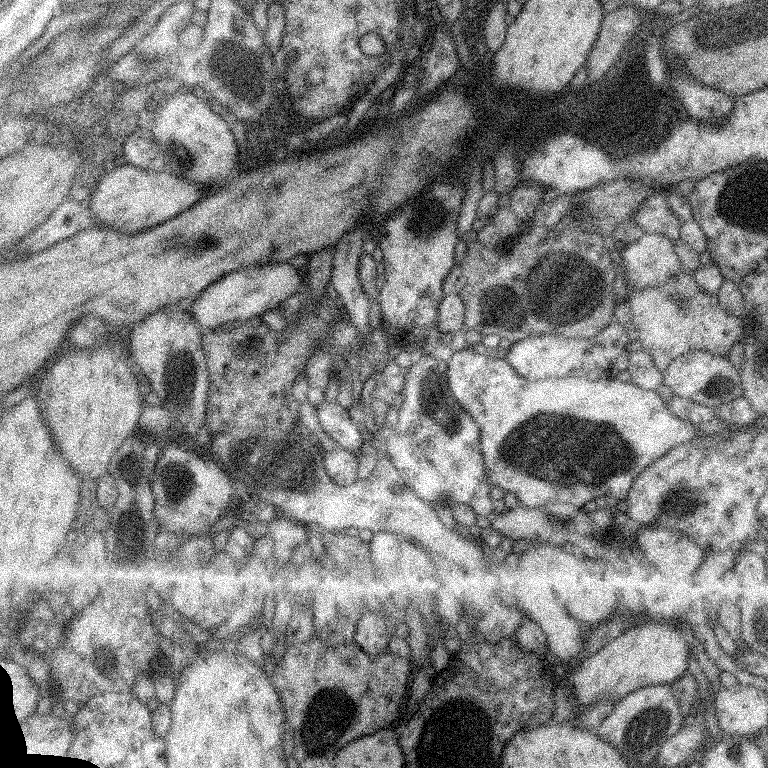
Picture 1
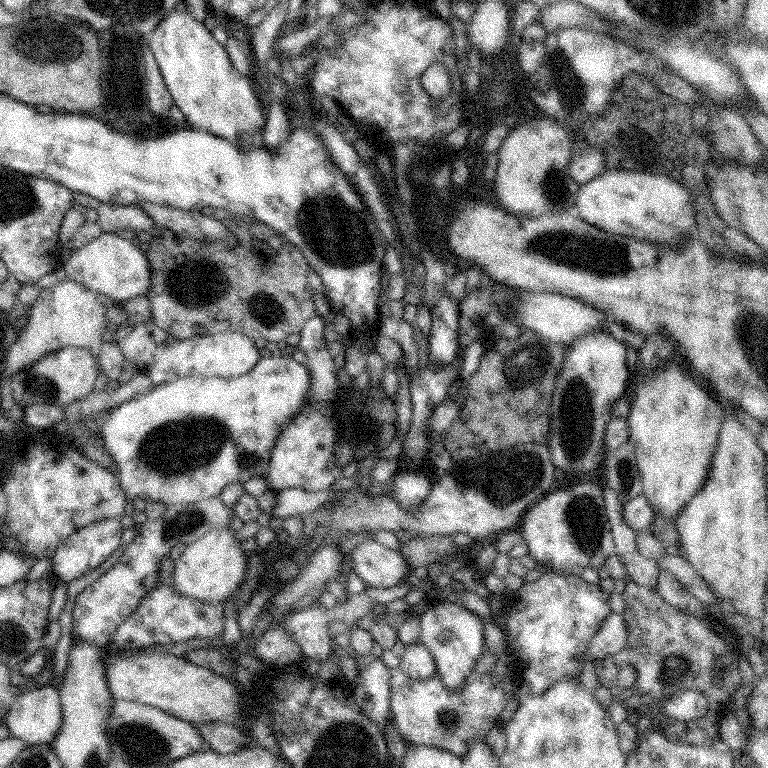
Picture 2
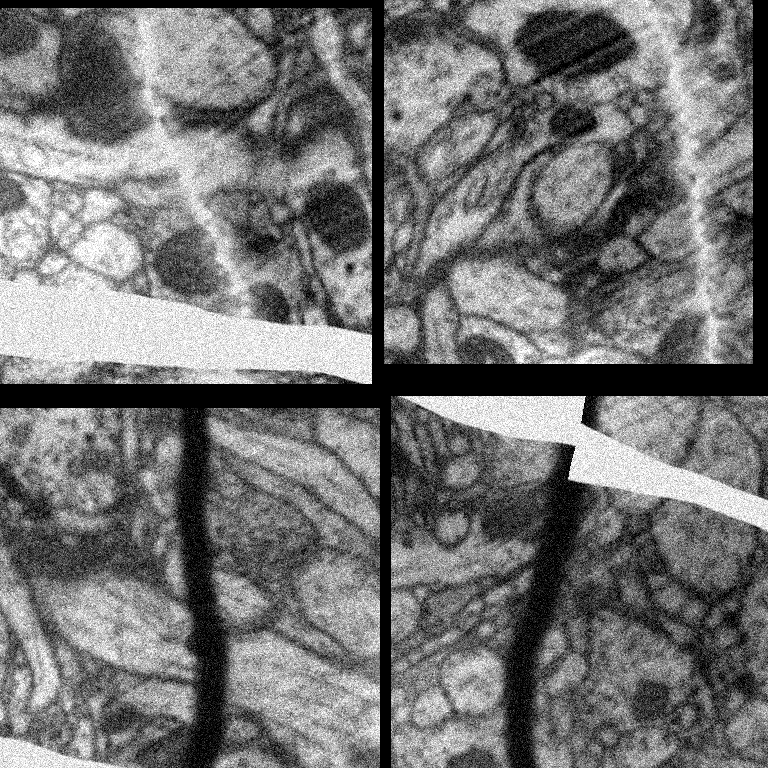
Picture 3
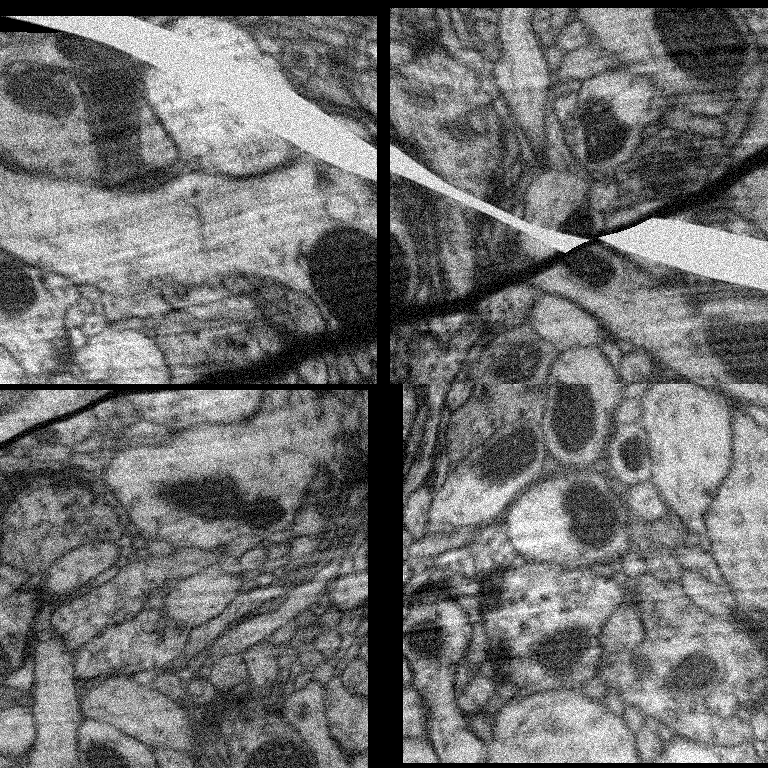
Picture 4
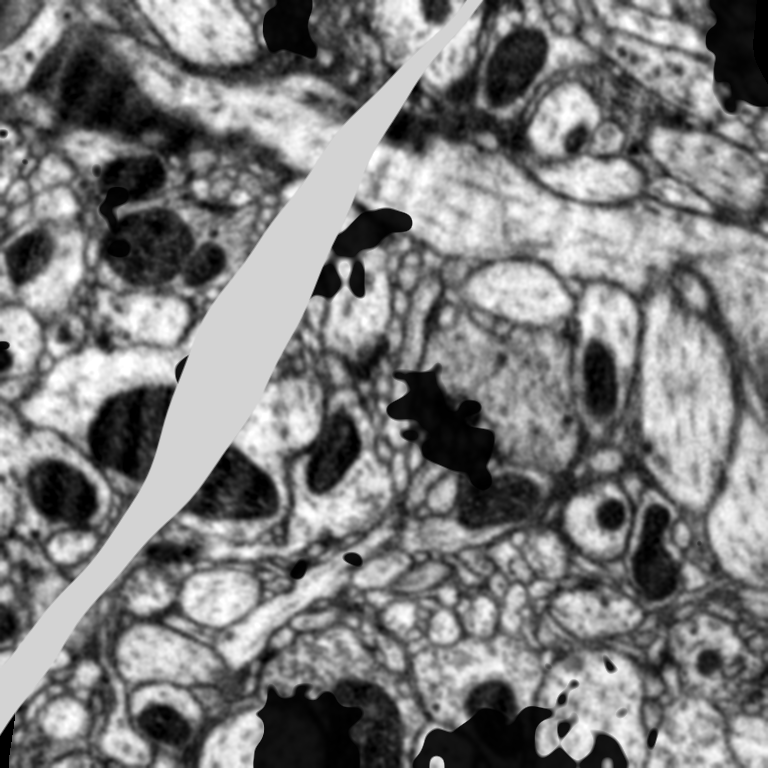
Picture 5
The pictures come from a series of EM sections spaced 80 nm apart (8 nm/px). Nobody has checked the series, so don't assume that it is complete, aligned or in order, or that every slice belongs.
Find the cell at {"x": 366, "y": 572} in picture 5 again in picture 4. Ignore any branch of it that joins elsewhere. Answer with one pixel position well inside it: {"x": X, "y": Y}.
{"x": 355, "y": 588}

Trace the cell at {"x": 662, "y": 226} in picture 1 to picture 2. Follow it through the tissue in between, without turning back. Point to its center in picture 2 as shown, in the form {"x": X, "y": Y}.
{"x": 111, "y": 217}

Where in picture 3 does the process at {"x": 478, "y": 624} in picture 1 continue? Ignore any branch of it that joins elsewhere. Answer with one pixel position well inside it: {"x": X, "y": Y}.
{"x": 668, "y": 238}

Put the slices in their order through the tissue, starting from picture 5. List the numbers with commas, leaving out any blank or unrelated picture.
5, 1, 3, 2, 4

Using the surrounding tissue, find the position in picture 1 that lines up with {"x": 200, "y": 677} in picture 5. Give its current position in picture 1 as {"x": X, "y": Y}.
{"x": 614, "y": 678}

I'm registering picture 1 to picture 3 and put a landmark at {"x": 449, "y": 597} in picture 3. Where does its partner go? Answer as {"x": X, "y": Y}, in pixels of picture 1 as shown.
{"x": 342, "y": 542}

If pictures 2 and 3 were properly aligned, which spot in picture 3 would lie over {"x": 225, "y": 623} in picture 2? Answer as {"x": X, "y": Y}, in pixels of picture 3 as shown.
{"x": 578, "y": 240}

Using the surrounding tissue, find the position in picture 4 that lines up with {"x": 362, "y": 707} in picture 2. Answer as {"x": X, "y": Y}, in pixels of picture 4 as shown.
{"x": 297, "y": 717}

